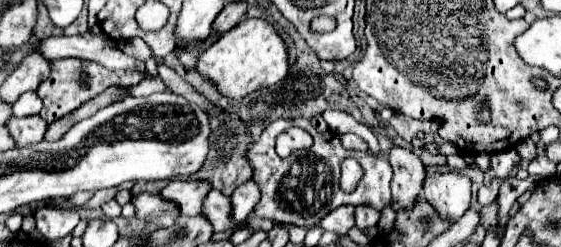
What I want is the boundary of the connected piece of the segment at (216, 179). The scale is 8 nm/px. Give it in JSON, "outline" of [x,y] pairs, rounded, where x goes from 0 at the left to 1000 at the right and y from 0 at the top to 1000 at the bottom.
{"outline":[[[387,429],[387,453],[369,453],[373,462],[373,502],[376,502],[376,543],[373,543],[373,640],[365,648],[365,672],[358,672],[358,688],[351,704],[344,704],[348,729],[373,729],[380,745],[380,761],[394,769],[401,794],[412,794],[415,769],[433,745],[437,729],[444,729],[451,713],[451,680],[444,672],[444,640],[440,640],[440,607],[451,575],[444,518],[433,502],[433,486],[426,478],[422,453],[412,445],[398,445],[394,429]]]}

